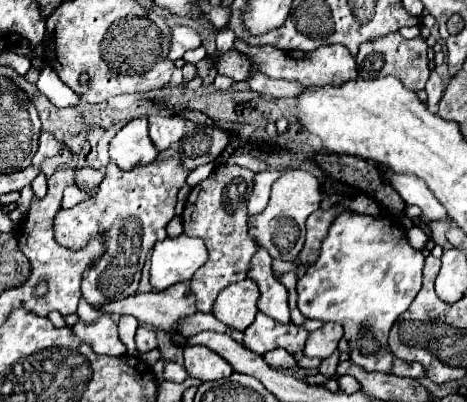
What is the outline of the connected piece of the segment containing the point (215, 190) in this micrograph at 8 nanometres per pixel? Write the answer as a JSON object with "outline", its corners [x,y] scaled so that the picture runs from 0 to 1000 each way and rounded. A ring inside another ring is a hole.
{"outline":[[[505,408],[467,413],[437,453],[411,468],[398,517],[390,527],[394,582],[424,587],[445,617],[445,652],[415,682],[411,721],[420,731],[420,761],[428,776],[454,776],[463,736],[493,706],[527,692],[535,647],[552,622],[548,597],[535,587],[527,498],[544,463],[544,428]]]}

